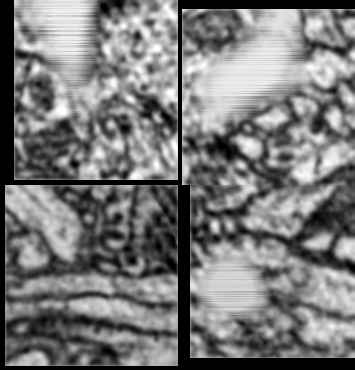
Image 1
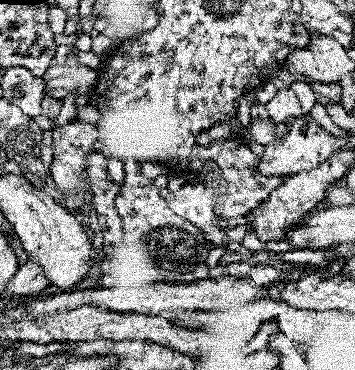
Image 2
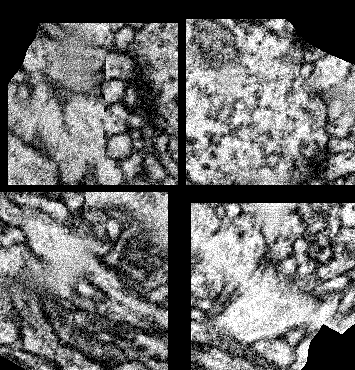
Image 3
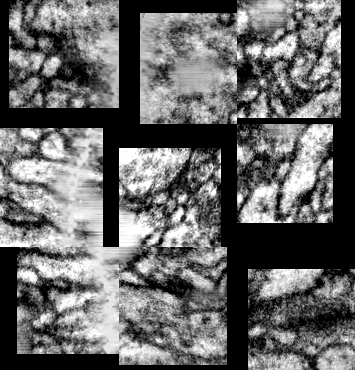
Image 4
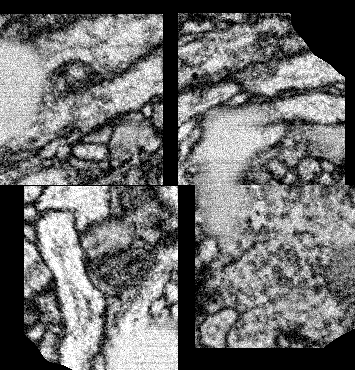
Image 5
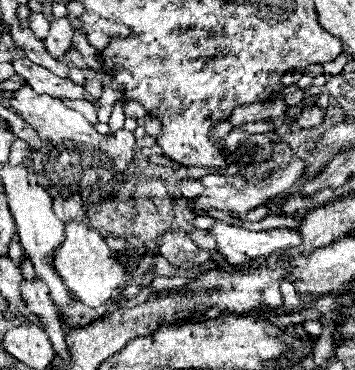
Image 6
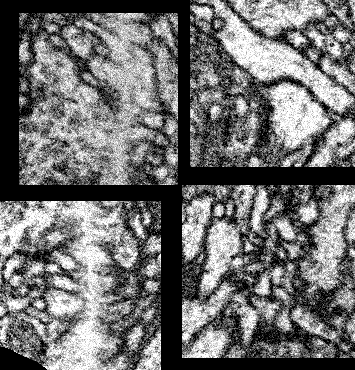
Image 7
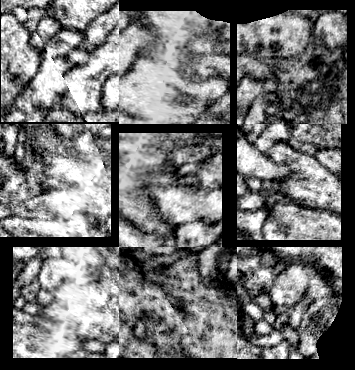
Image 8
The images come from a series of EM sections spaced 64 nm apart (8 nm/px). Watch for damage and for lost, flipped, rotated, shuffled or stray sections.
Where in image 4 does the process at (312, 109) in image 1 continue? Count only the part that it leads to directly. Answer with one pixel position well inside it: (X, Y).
(51, 68)

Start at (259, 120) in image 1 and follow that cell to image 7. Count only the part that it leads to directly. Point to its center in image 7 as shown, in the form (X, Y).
(62, 304)

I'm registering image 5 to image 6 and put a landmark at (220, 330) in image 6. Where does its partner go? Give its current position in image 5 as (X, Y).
(104, 62)

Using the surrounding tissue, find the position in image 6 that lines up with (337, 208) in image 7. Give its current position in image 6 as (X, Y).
(166, 352)

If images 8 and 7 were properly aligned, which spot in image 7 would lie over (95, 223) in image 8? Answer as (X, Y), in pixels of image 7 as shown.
(159, 154)

